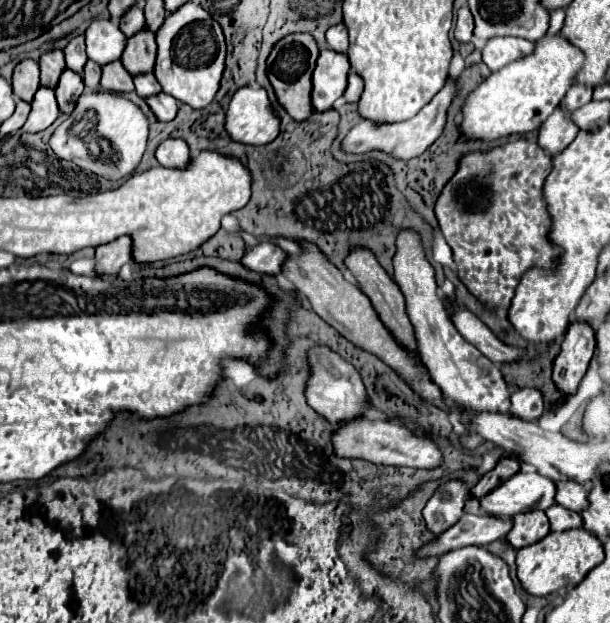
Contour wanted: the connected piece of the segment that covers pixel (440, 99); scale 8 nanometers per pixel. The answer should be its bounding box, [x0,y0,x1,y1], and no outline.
[342,80,456,162]

